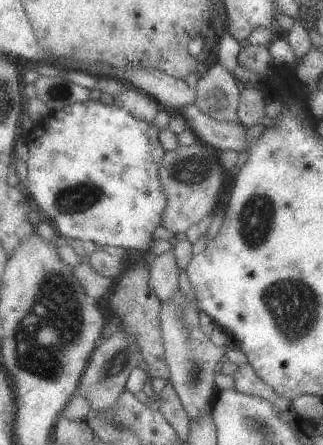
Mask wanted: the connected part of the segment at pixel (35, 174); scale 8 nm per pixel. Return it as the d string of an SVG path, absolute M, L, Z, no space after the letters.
M88 100L65 106L50 113L47 117L44 117L40 123L36 124L36 127L26 136L26 140L29 158L27 161L28 176L25 179L24 188L26 188L32 204L42 214L49 217L50 223L56 230L58 236L64 235L68 238L79 238L83 241L90 240L90 242L94 242L98 248L106 244L106 246L114 246L114 248L124 248L124 250L134 254L149 256L150 245L154 242L151 236L160 224L166 200L158 176L159 162L162 160L162 155L166 151L162 148L159 131L154 124L140 120L139 118L134 118L132 114L126 112L124 109L118 108L114 104L104 105L100 100L96 102Z

